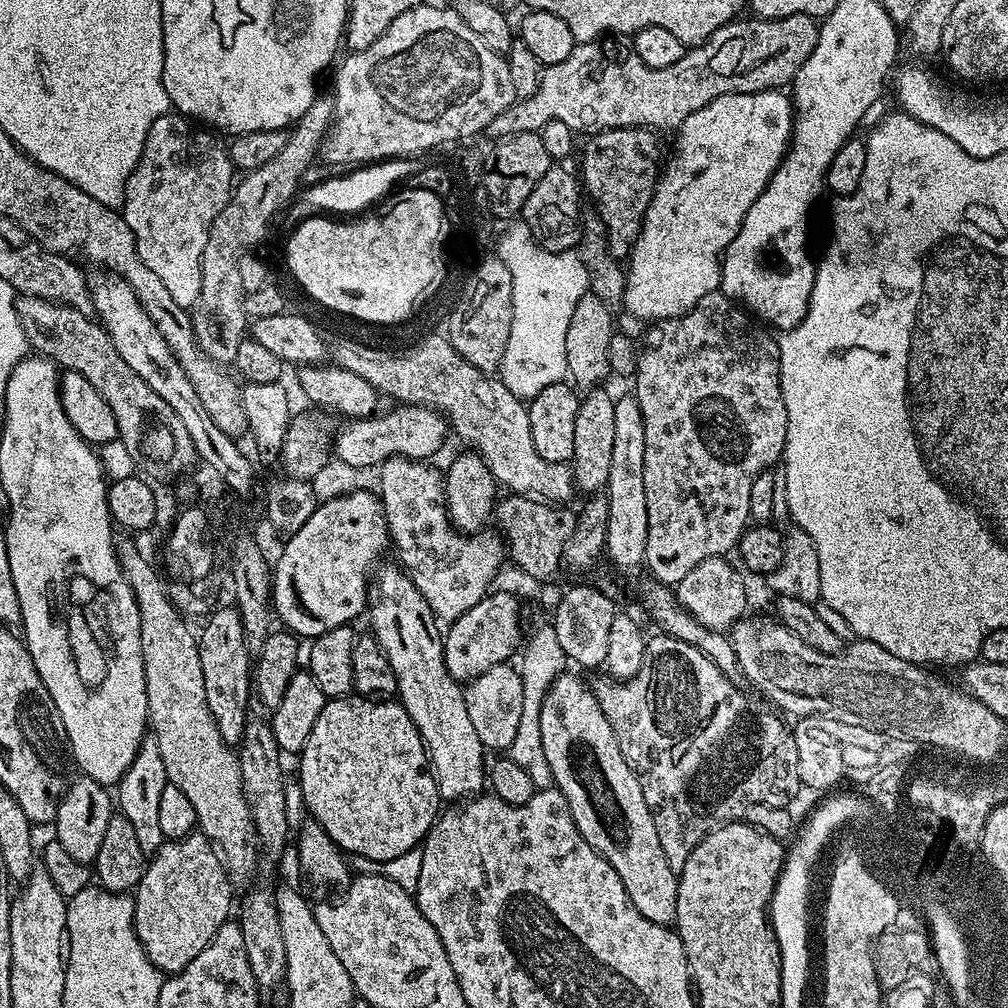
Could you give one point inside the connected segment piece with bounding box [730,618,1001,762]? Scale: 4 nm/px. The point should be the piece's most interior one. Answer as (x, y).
(863, 682)

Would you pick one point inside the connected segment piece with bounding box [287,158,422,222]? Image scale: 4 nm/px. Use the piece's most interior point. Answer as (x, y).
(350, 194)

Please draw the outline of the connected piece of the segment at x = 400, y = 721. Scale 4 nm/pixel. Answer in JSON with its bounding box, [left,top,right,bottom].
[298,694,442,862]

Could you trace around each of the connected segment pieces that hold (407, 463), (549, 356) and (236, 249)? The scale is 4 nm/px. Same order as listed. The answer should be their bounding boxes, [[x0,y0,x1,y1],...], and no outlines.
[[378,456,506,622],[498,228,589,402],[190,95,335,366]]

